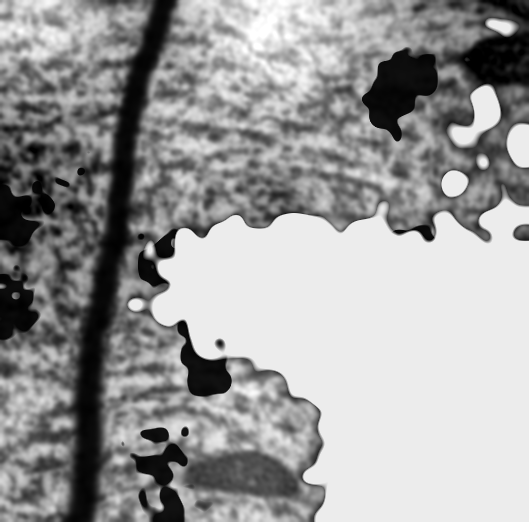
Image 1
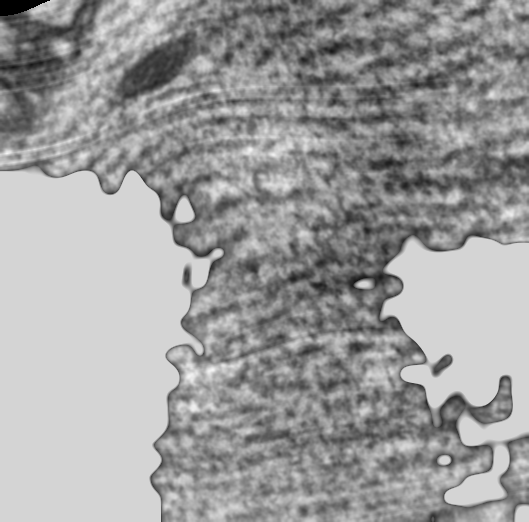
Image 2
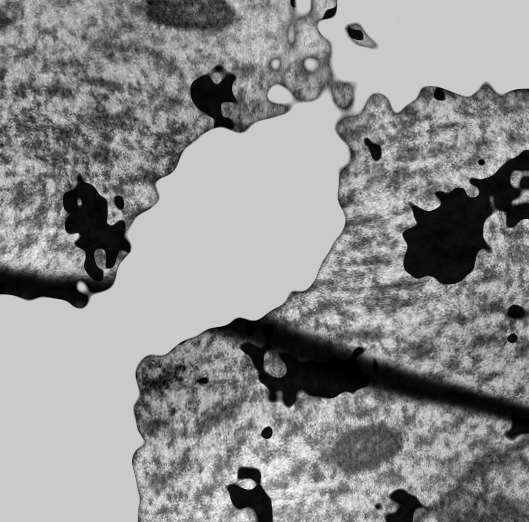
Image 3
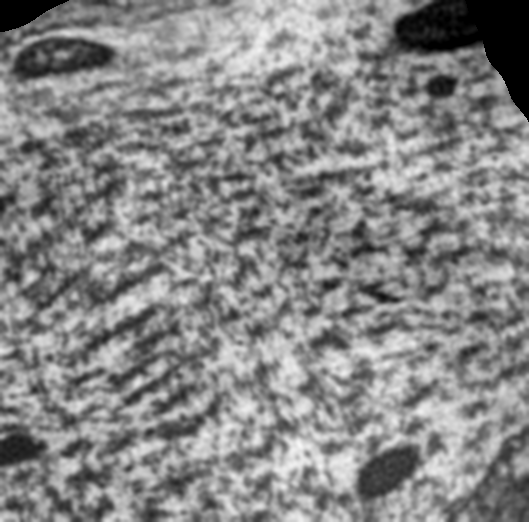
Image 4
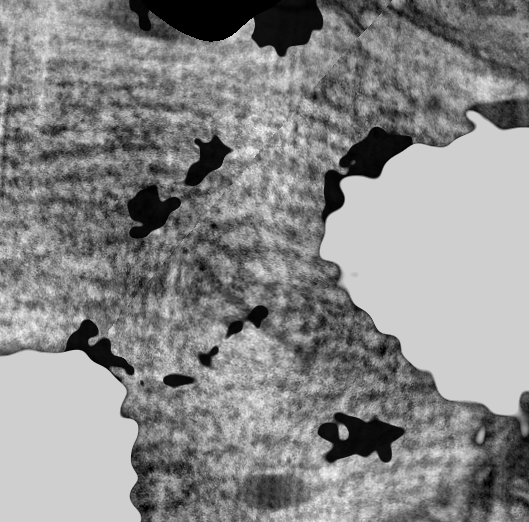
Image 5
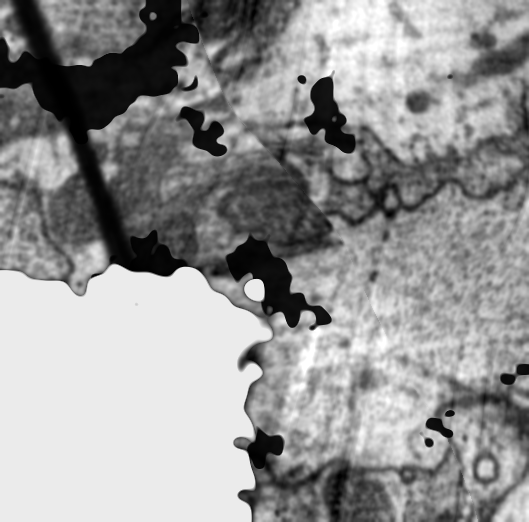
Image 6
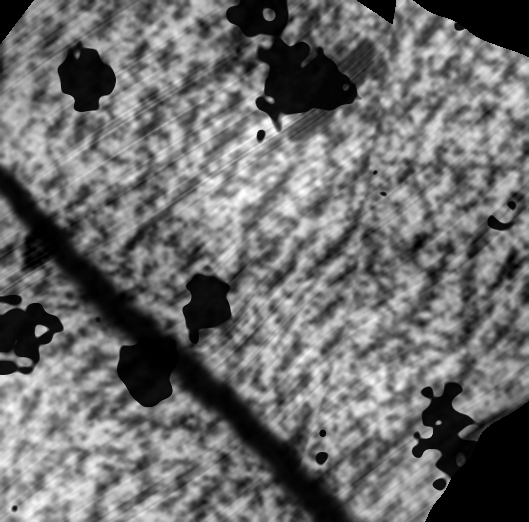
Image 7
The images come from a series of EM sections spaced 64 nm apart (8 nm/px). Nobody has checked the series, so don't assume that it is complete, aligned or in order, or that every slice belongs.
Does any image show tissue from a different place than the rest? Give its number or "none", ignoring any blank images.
6

